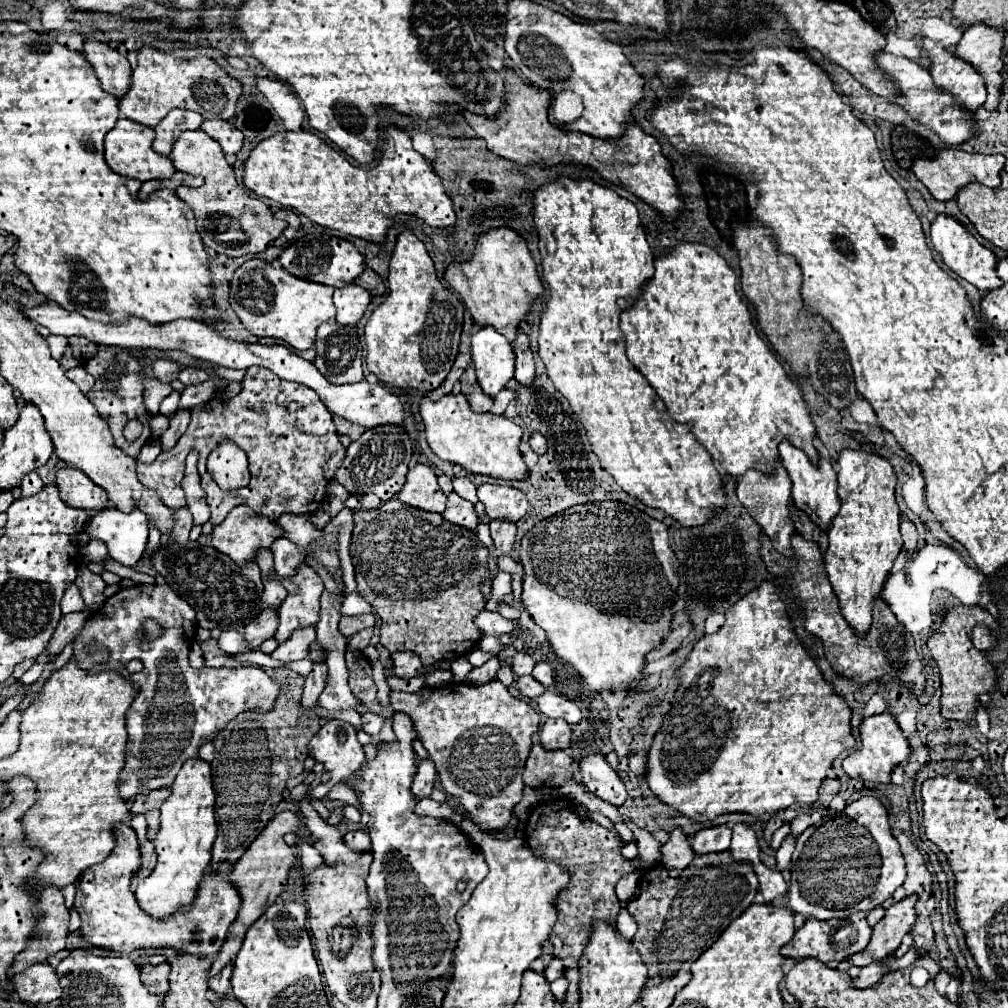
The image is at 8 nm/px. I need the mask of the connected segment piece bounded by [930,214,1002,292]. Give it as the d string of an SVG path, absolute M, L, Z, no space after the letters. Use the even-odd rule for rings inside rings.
M938 214L930 226L930 240L932 240L934 248L942 254L944 264L950 270L954 270L960 278L974 284L978 290L988 292L988 290L994 290L996 286L1002 286L1000 278L996 276L996 262L998 260L996 260L994 252L988 250L986 246L982 246L956 218L948 218L946 214Z

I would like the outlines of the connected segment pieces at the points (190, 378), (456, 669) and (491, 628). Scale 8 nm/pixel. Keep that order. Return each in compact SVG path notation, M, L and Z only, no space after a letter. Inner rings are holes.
M184 368L182 372L180 372L180 382L182 384L186 384L186 386L190 386L190 384L200 384L200 382L204 382L204 380L208 380L208 378L212 378L212 374L208 374L208 372L204 372L204 370L200 370L200 368Z
M458 658L456 662L452 662L452 672L454 672L454 680L456 682L464 682L466 674L472 670L472 664L468 662L468 658Z
M482 610L482 614L476 616L476 626L484 632L484 634L510 634L514 628L512 620L506 620L504 616L500 616L498 612L490 612L490 610Z

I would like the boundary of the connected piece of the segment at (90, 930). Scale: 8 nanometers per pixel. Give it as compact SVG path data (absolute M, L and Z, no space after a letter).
M118 824L116 846L108 858L88 870L78 878L78 894L74 908L82 918L80 932L92 946L110 948L122 954L130 954L140 948L174 948L178 952L188 952L196 956L218 956L220 946L226 940L228 926L234 922L242 900L238 888L230 882L232 864L218 862L214 870L206 872L192 906L182 906L176 914L168 918L154 918L146 914L138 904L136 896L130 892L130 878L140 868L140 850L134 830L128 824Z

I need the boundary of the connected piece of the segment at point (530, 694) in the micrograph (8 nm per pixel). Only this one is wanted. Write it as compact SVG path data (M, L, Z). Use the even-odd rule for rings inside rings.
M522 676L522 678L518 678L516 680L516 686L518 686L518 690L520 690L520 694L522 696L526 696L526 698L538 698L540 694L544 694L546 692L546 686L542 686L538 680L534 680L532 676Z

